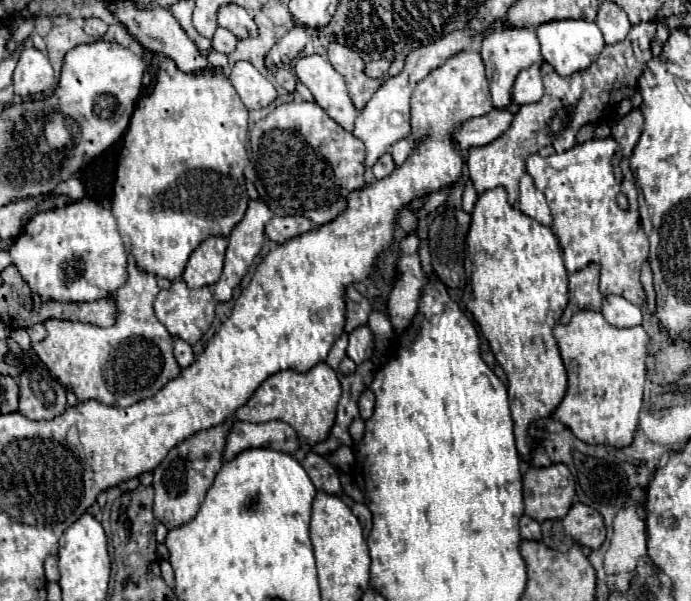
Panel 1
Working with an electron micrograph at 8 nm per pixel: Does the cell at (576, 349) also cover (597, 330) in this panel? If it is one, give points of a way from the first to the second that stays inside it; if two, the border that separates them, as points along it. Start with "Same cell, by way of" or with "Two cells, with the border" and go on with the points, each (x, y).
Same cell, by way of (584, 339)

